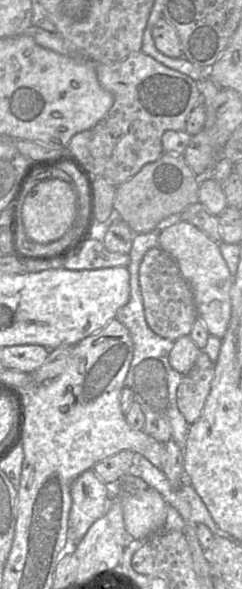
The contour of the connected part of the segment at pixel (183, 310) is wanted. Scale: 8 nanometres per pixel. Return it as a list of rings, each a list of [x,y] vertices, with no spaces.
[[[160,247],[149,249],[139,265],[138,280],[145,319],[150,329],[162,338],[175,341],[188,336],[198,319],[192,289],[175,259]]]

